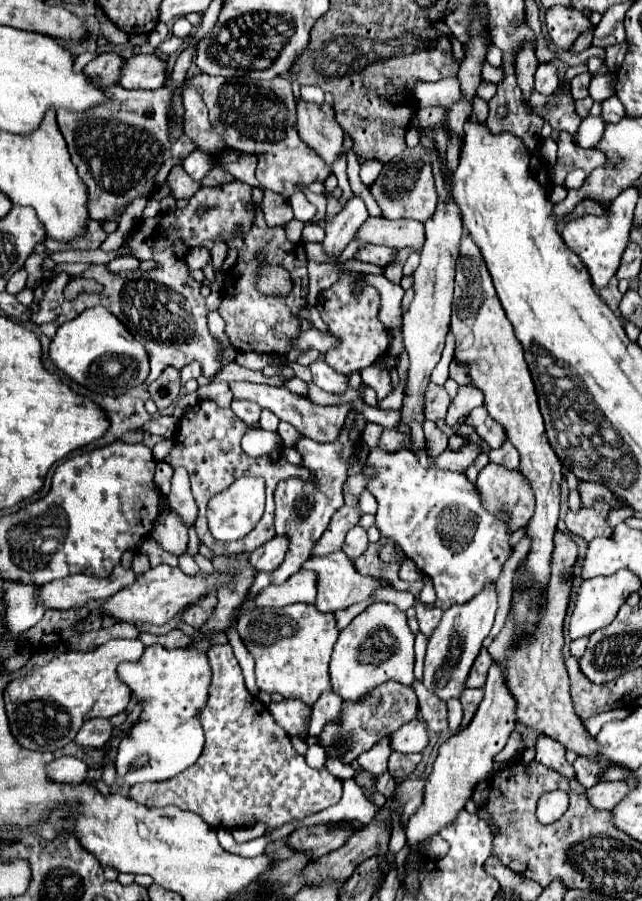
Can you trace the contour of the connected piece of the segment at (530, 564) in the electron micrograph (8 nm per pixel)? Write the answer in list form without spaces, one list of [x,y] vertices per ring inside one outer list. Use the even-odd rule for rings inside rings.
[[[469,233],[461,237],[459,257],[457,257],[457,275],[455,275],[455,295],[453,295],[453,311],[451,311],[451,331],[455,335],[455,359],[469,369],[471,383],[483,391],[485,409],[489,415],[499,421],[513,447],[519,451],[521,463],[519,471],[529,481],[535,493],[535,511],[525,525],[525,535],[531,539],[529,553],[523,559],[521,577],[513,583],[513,617],[515,617],[515,637],[531,637],[535,633],[535,625],[539,625],[539,611],[543,609],[547,581],[551,573],[551,553],[553,553],[553,535],[559,519],[559,483],[561,461],[551,449],[539,403],[535,385],[529,373],[529,367],[523,359],[523,347],[511,329],[511,321],[503,313],[495,287],[491,283],[491,275],[487,271],[485,259],[471,239]]]

